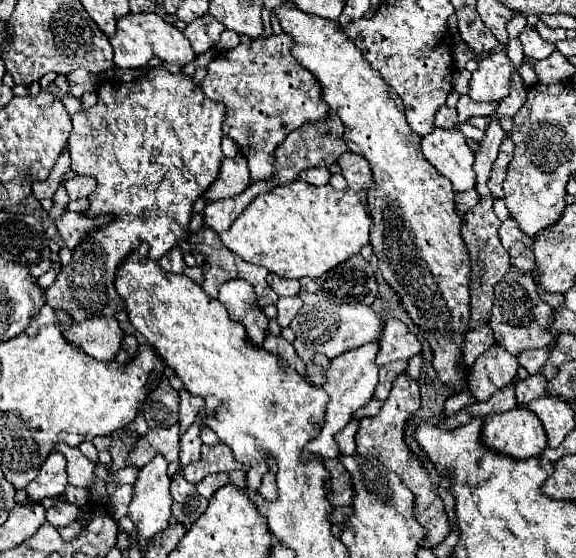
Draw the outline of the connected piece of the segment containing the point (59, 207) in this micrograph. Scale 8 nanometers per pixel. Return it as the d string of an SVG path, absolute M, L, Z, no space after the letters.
M61 182L61 186L57 188L57 192L55 192L55 196L53 196L53 208L51 208L51 212L49 212L49 216L51 216L51 220L57 220L63 212L65 212L65 208L67 208L67 204L69 204L69 196L67 196L67 190L63 188L63 182Z

